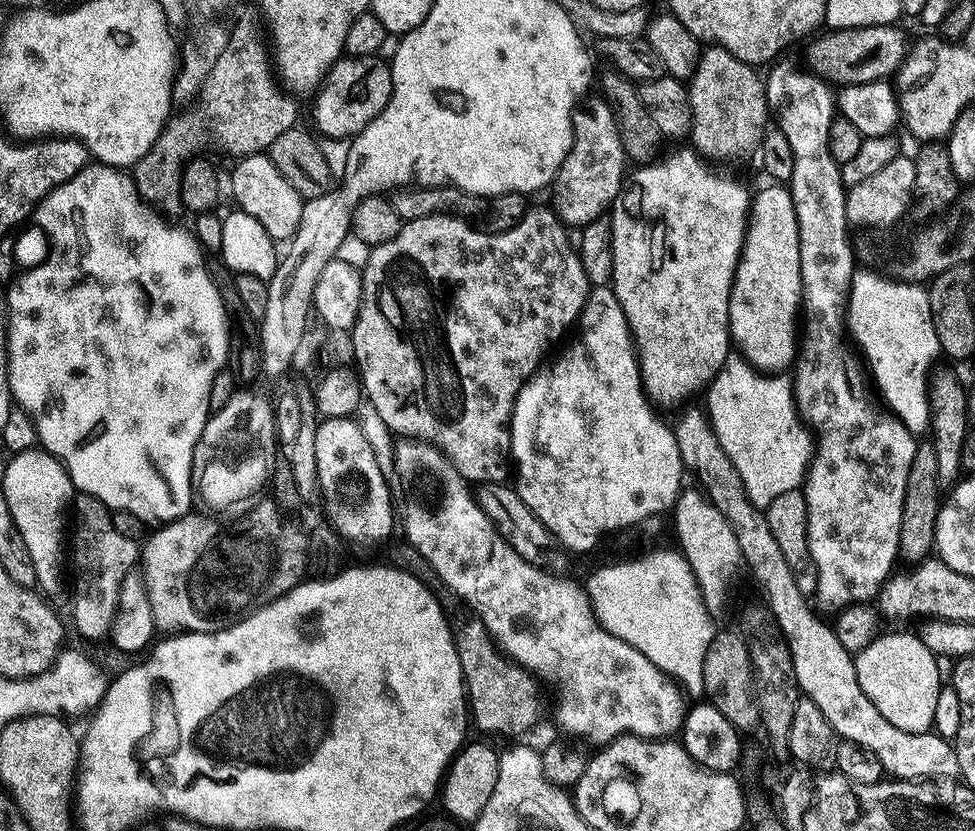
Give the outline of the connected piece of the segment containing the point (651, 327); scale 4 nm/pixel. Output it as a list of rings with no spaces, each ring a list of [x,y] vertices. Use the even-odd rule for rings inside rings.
[[[685,146],[681,152],[668,157],[662,164],[653,162],[647,166],[637,167],[636,173],[627,177],[620,193],[612,201],[610,219],[612,221],[612,279],[610,287],[624,317],[628,323],[628,331],[632,333],[632,342],[636,350],[636,362],[640,365],[640,382],[644,386],[644,394],[653,405],[668,408],[671,404],[680,404],[691,398],[695,392],[703,393],[712,383],[713,376],[719,374],[730,355],[730,333],[728,330],[728,295],[732,289],[732,279],[736,273],[736,261],[740,259],[740,251],[744,245],[744,229],[748,227],[750,211],[750,192],[730,184],[726,180],[716,178],[706,167],[705,161],[691,147]]]

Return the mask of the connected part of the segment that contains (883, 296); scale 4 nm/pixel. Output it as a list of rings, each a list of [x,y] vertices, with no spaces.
[[[875,270],[857,271],[852,278],[850,293],[850,330],[860,342],[859,347],[864,347],[863,355],[872,362],[870,370],[876,374],[880,382],[879,391],[888,406],[903,421],[905,426],[914,434],[927,433],[929,423],[928,385],[929,375],[937,363],[936,355],[941,355],[940,339],[932,321],[932,311],[928,301],[927,291],[920,284],[901,284],[898,280],[890,280],[880,275]]]

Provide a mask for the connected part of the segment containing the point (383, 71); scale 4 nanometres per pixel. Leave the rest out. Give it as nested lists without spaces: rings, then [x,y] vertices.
[[[349,56],[336,61],[315,93],[316,124],[333,139],[351,138],[363,130],[392,97],[392,65],[384,56]]]

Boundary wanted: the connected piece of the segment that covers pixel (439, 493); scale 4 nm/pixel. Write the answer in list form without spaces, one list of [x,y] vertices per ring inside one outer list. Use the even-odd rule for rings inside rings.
[[[415,438],[405,439],[396,448],[396,468],[404,476],[408,476],[412,472],[412,505],[409,506],[408,517],[404,520],[404,528],[408,531],[407,543],[417,548],[419,556],[426,558],[426,562],[430,562],[432,569],[439,574],[441,582],[450,590],[457,592],[461,601],[479,616],[480,621],[487,626],[489,636],[509,660],[519,664],[537,681],[545,680],[552,688],[560,687],[560,697],[556,700],[556,724],[566,735],[577,736],[578,739],[585,740],[588,744],[596,744],[595,746],[607,746],[620,736],[668,738],[681,731],[686,715],[686,703],[684,704],[684,696],[680,693],[681,685],[668,673],[663,672],[654,662],[650,662],[650,658],[646,658],[646,654],[634,650],[634,646],[622,642],[622,638],[608,632],[600,624],[593,608],[592,599],[588,596],[587,587],[583,583],[575,584],[574,581],[567,580],[564,576],[551,576],[550,573],[540,569],[543,567],[539,563],[522,558],[516,553],[496,532],[496,527],[490,522],[490,518],[486,518],[486,514],[482,514],[482,510],[476,504],[473,489],[471,487],[468,489],[469,481],[460,475],[459,470],[444,457],[443,452],[439,452],[432,444],[425,444]]]

